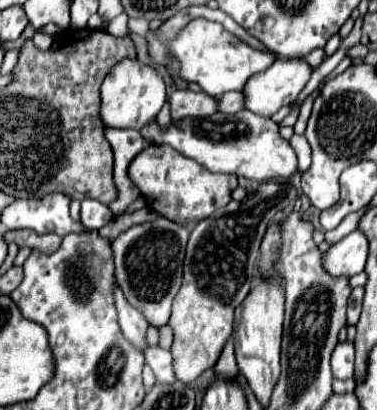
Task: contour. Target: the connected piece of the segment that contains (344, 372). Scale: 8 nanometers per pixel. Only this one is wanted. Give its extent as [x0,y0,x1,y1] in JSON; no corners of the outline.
[331,342,355,380]

